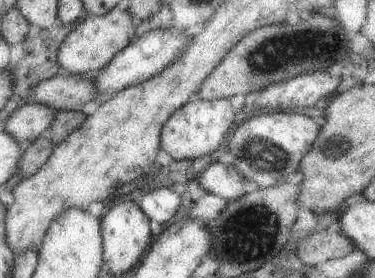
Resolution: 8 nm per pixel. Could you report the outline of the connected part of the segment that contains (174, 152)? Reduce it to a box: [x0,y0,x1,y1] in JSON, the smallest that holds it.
[159,98,235,161]

